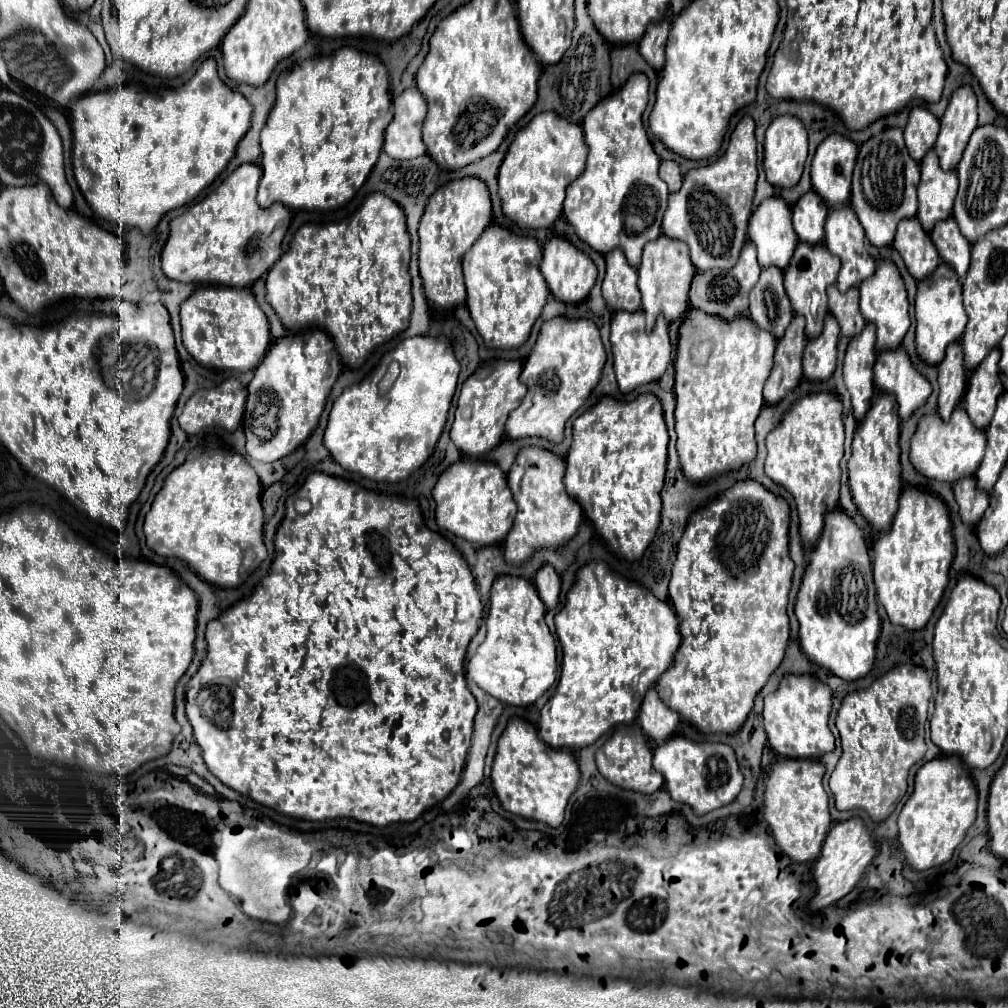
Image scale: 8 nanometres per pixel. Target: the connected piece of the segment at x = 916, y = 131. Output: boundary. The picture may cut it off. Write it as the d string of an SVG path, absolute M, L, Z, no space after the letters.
M916 106L908 116L908 124L904 128L904 142L910 156L920 162L924 154L934 146L938 136L938 118L928 110Z

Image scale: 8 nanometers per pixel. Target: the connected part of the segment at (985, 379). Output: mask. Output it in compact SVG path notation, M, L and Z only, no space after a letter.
M994 348L982 364L972 372L968 380L968 390L964 396L966 412L976 428L986 428L994 416L996 398L1002 394L1002 382L1000 382L1000 350Z

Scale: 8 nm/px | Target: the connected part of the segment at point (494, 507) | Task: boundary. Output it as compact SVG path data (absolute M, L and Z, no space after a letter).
M464 458L446 468L434 490L436 500L436 524L472 544L498 544L506 538L516 516L516 502L506 484L506 474L494 462L478 458Z

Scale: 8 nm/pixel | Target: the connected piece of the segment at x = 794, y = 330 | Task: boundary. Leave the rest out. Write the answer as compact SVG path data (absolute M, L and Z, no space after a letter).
M796 314L792 318L792 324L788 326L788 332L778 340L774 366L764 384L764 400L768 404L776 404L780 398L786 396L788 390L792 390L798 384L802 376L804 344L806 344L804 316Z

